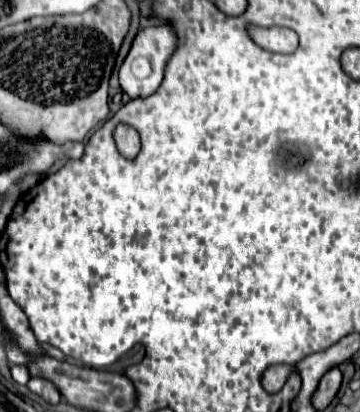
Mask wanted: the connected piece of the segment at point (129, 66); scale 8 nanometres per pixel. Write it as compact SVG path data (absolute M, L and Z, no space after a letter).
M167 24L139 30L131 44L131 50L119 70L119 84L121 84L123 92L129 94L131 98L145 98L145 96L153 94L163 80L163 68L167 64L167 58L173 54L175 46L177 46L177 38Z

